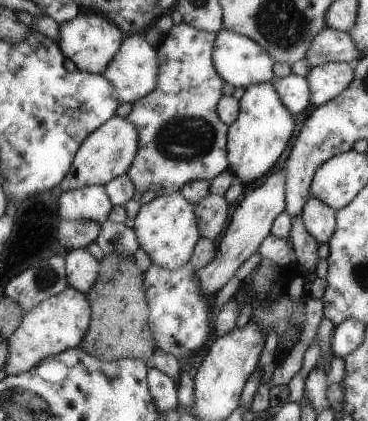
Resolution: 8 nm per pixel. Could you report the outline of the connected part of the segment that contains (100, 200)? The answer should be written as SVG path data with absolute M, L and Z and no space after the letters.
M104 185L66 191L59 197L59 215L63 220L97 221L102 224L108 219L111 209L113 203Z

